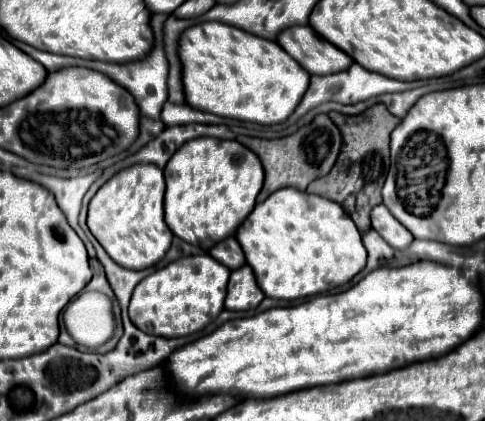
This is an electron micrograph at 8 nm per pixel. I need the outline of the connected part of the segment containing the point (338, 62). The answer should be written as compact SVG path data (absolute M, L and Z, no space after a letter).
M294 25L280 33L278 45L310 75L332 75L348 69L352 57L314 33L310 25Z

